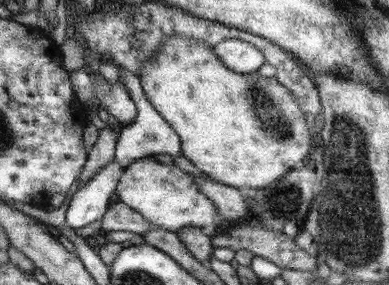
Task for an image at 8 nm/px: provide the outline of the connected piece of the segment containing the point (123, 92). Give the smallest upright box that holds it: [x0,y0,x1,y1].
[71,68,135,126]

